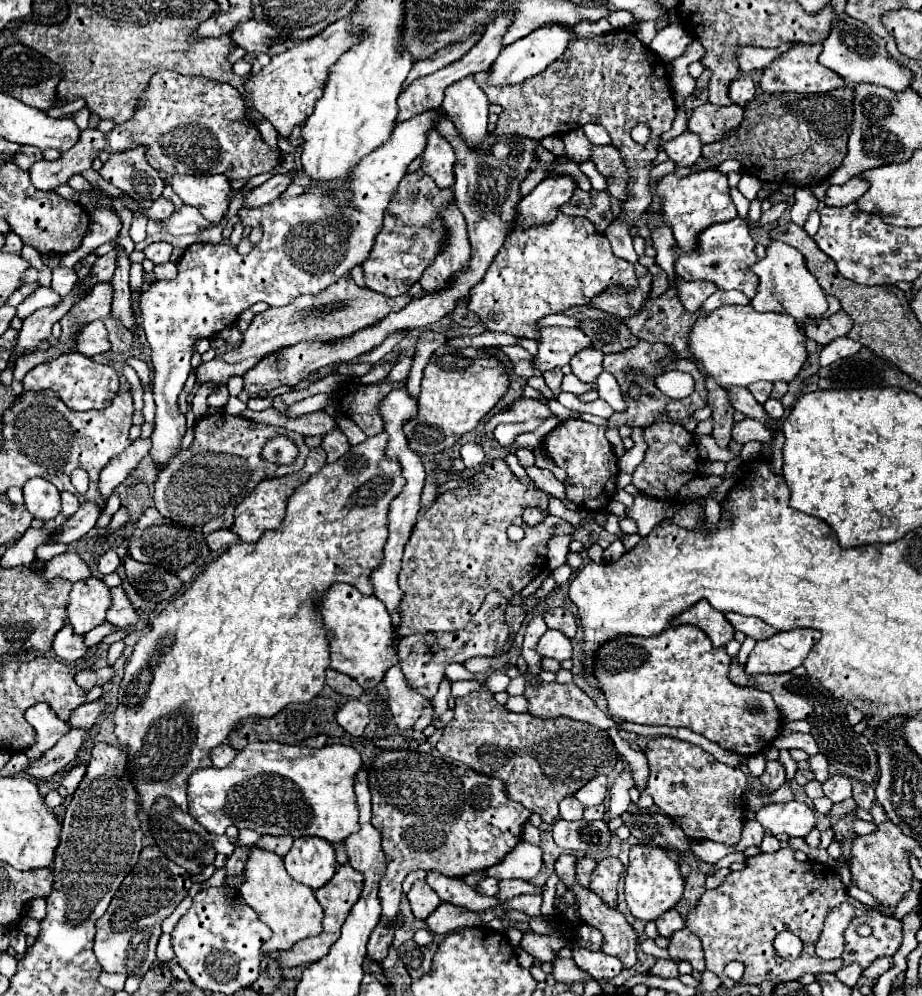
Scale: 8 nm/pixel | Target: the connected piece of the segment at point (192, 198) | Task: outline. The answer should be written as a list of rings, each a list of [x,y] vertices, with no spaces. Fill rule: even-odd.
[[[166,175],[164,181],[184,201],[196,207],[208,221],[220,223],[228,209],[230,181],[224,175]]]

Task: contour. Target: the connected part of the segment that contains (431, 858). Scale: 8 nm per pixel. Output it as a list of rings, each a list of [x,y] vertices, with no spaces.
[[[410,749],[382,751],[368,771],[368,783],[372,791],[372,823],[382,831],[382,849],[388,861],[388,871],[380,881],[378,893],[382,901],[382,919],[378,927],[374,927],[368,941],[368,957],[376,963],[382,963],[388,955],[388,949],[392,947],[392,921],[398,915],[404,877],[416,869],[434,869],[448,877],[464,877],[472,871],[482,871],[496,865],[508,851],[512,851],[512,847],[516,847],[516,843],[520,843],[522,827],[528,821],[530,811],[506,797],[504,783],[500,779],[480,775],[464,763],[444,761],[440,757]]]

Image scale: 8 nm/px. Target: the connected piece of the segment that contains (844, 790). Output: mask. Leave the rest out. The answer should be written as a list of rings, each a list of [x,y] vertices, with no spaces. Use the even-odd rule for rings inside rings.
[[[828,775],[822,789],[824,789],[826,797],[830,797],[834,803],[852,797],[852,785],[846,775]]]

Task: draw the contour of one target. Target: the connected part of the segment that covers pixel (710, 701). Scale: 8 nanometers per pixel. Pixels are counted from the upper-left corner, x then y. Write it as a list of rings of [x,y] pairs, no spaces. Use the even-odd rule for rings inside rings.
[[[676,625],[648,639],[636,635],[610,639],[596,651],[594,679],[608,699],[610,715],[616,719],[640,725],[688,727],[728,751],[764,753],[780,733],[780,711],[772,695],[754,687],[732,685],[728,679],[730,661],[726,649],[712,647],[704,631],[692,625]]]

